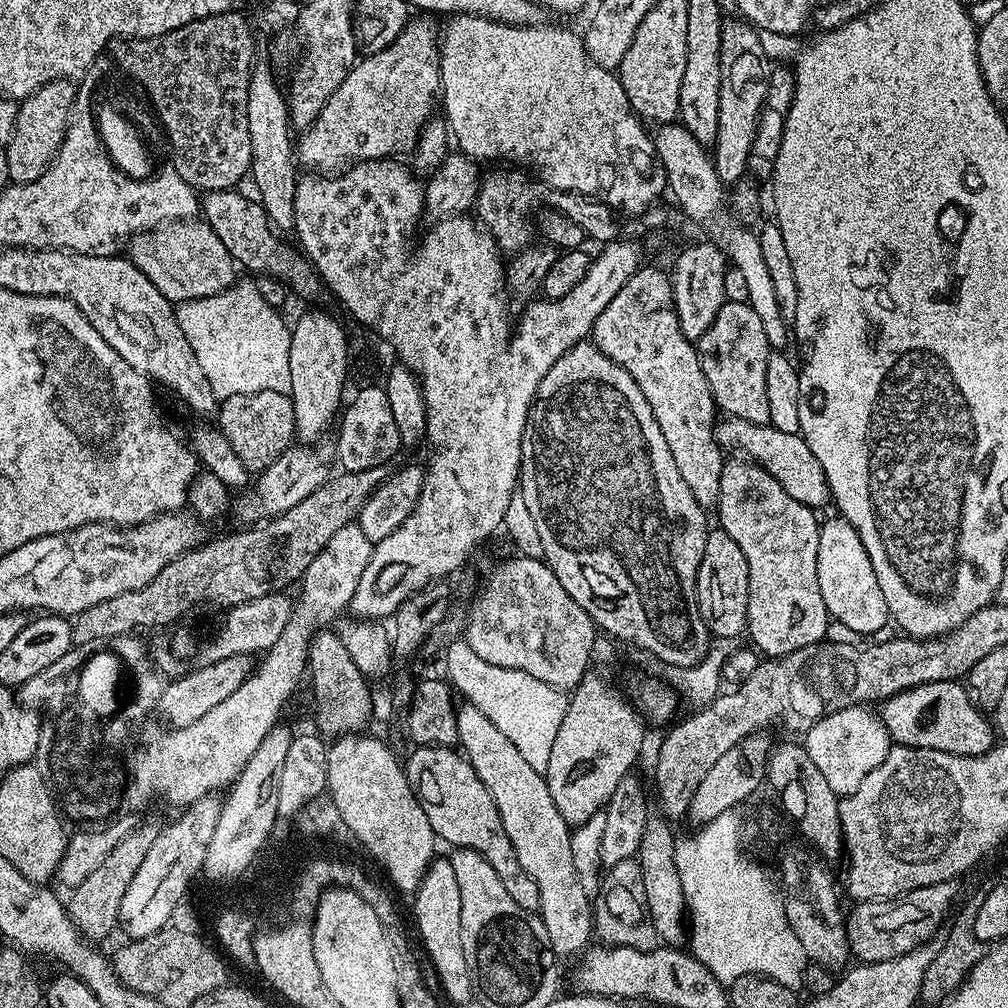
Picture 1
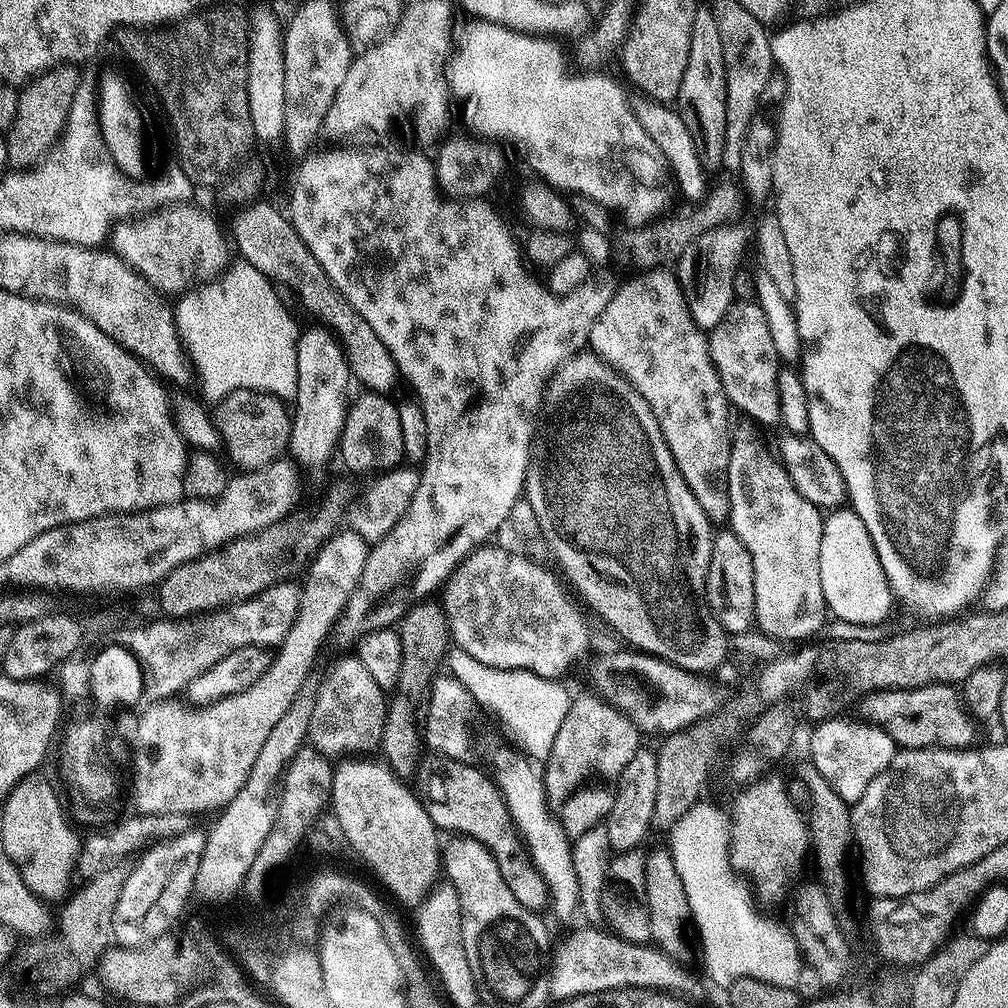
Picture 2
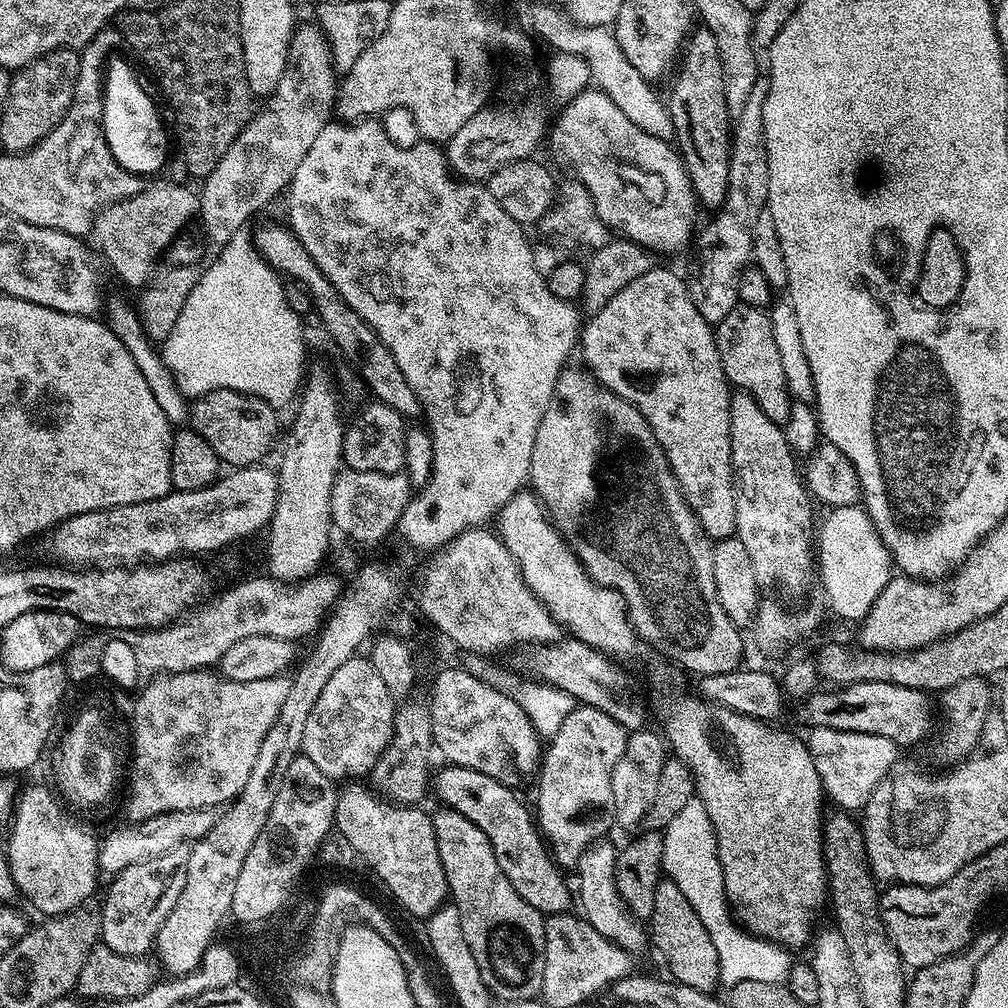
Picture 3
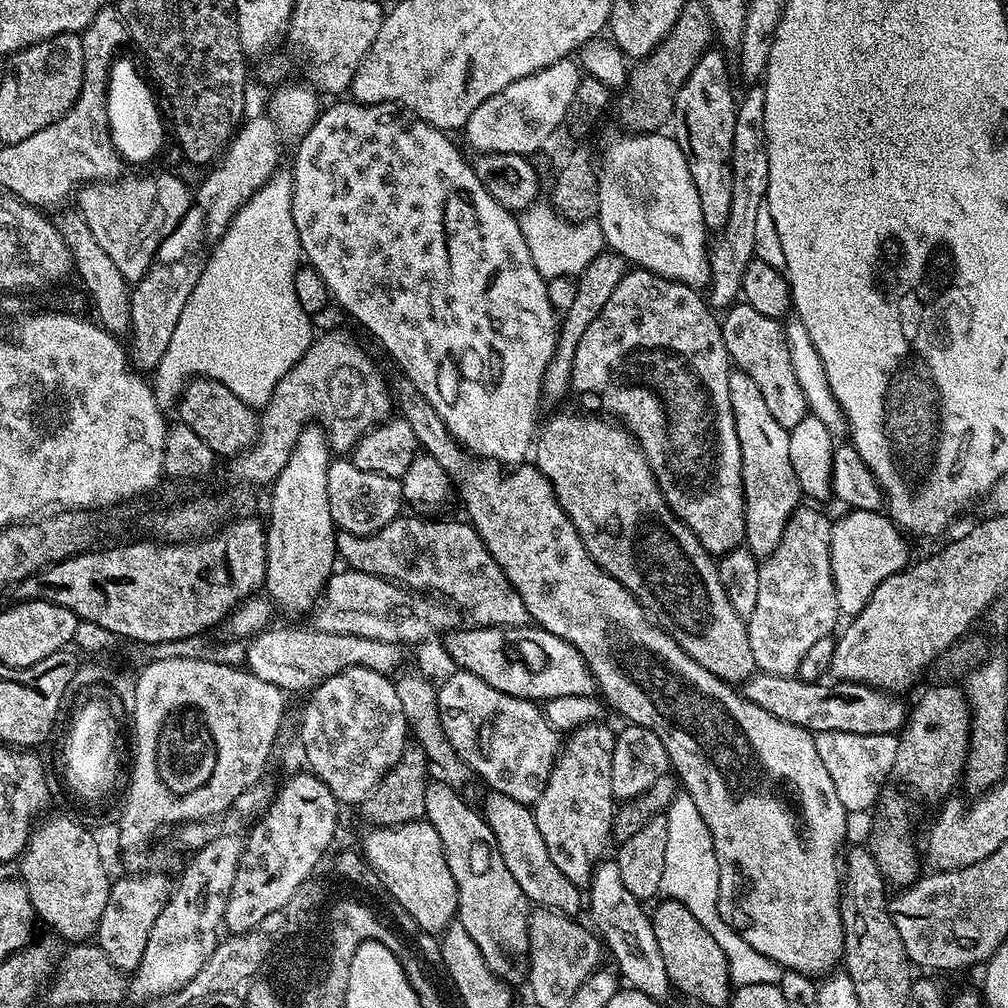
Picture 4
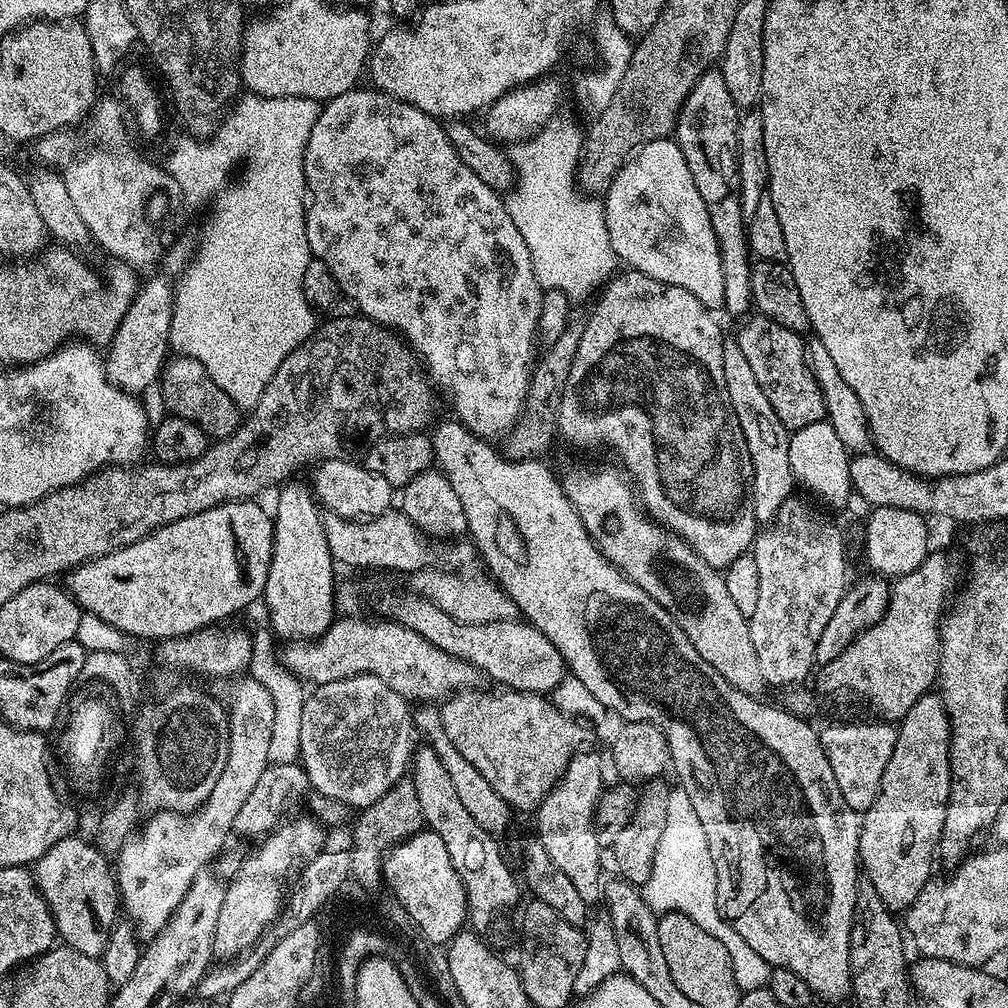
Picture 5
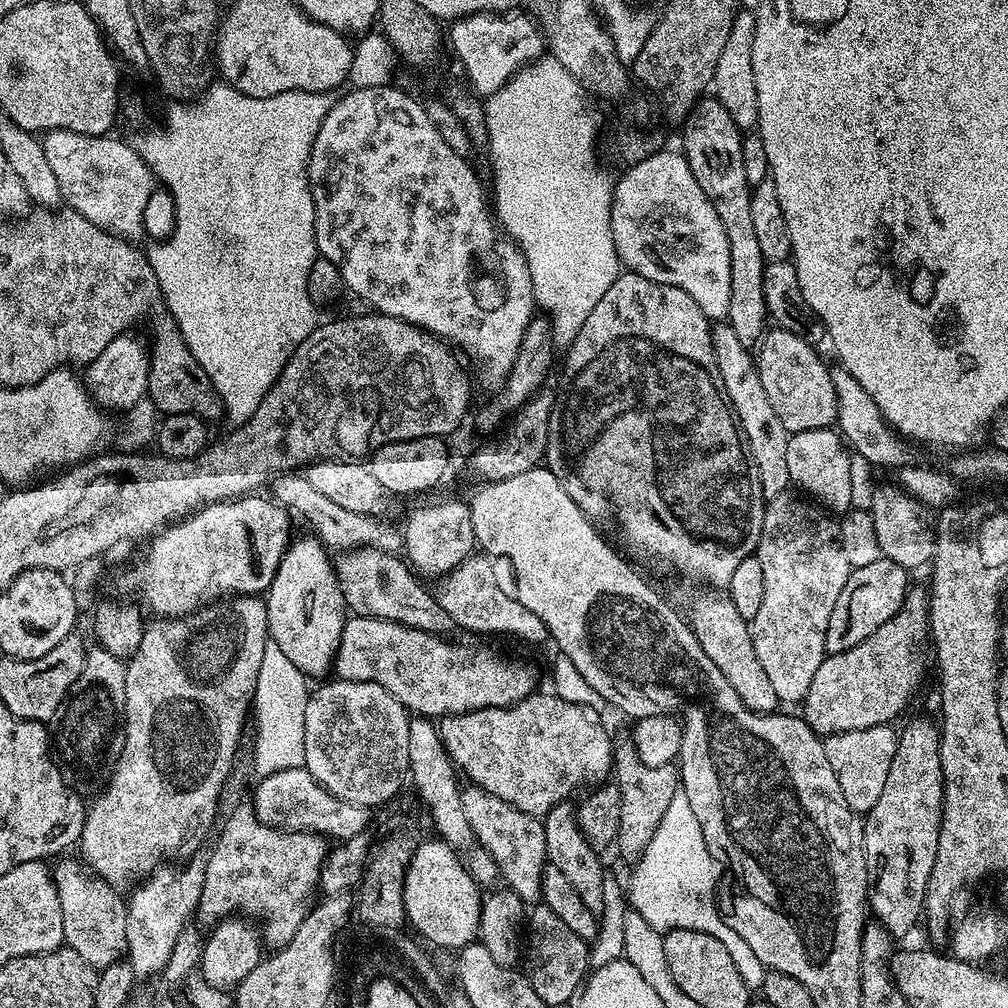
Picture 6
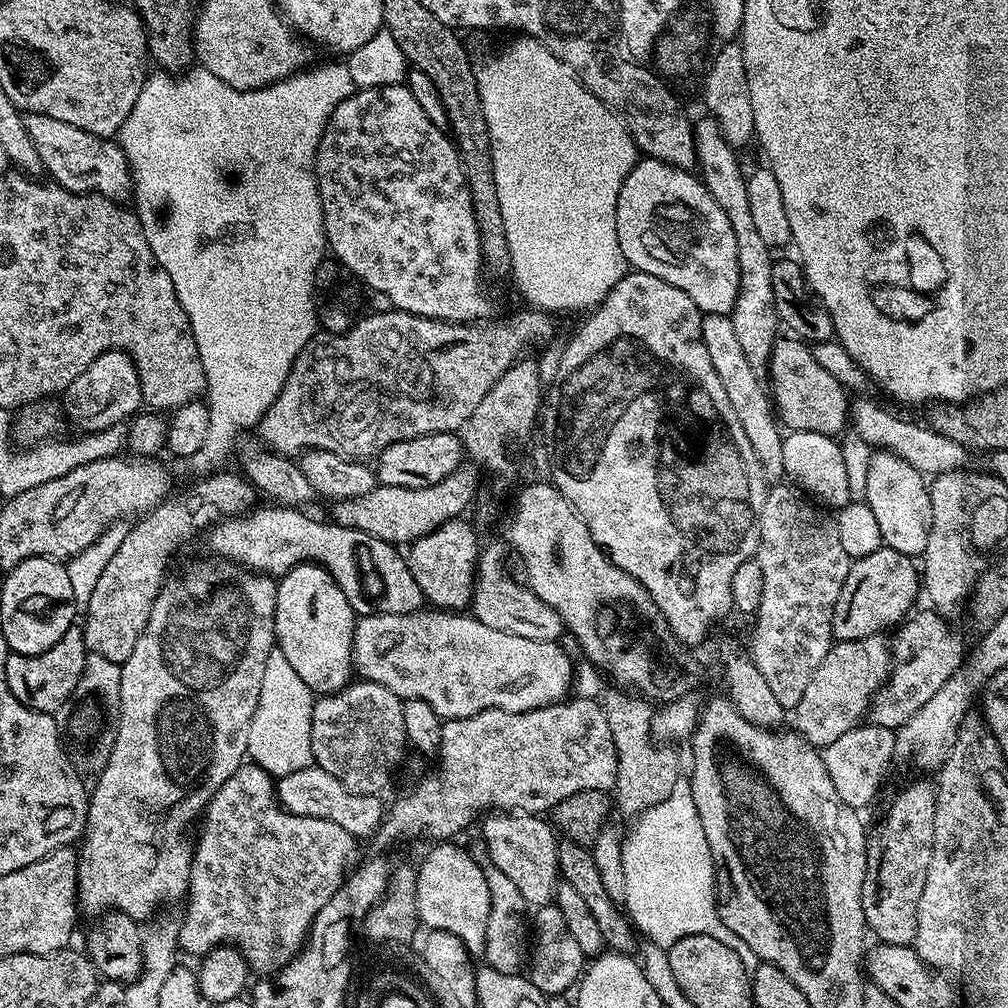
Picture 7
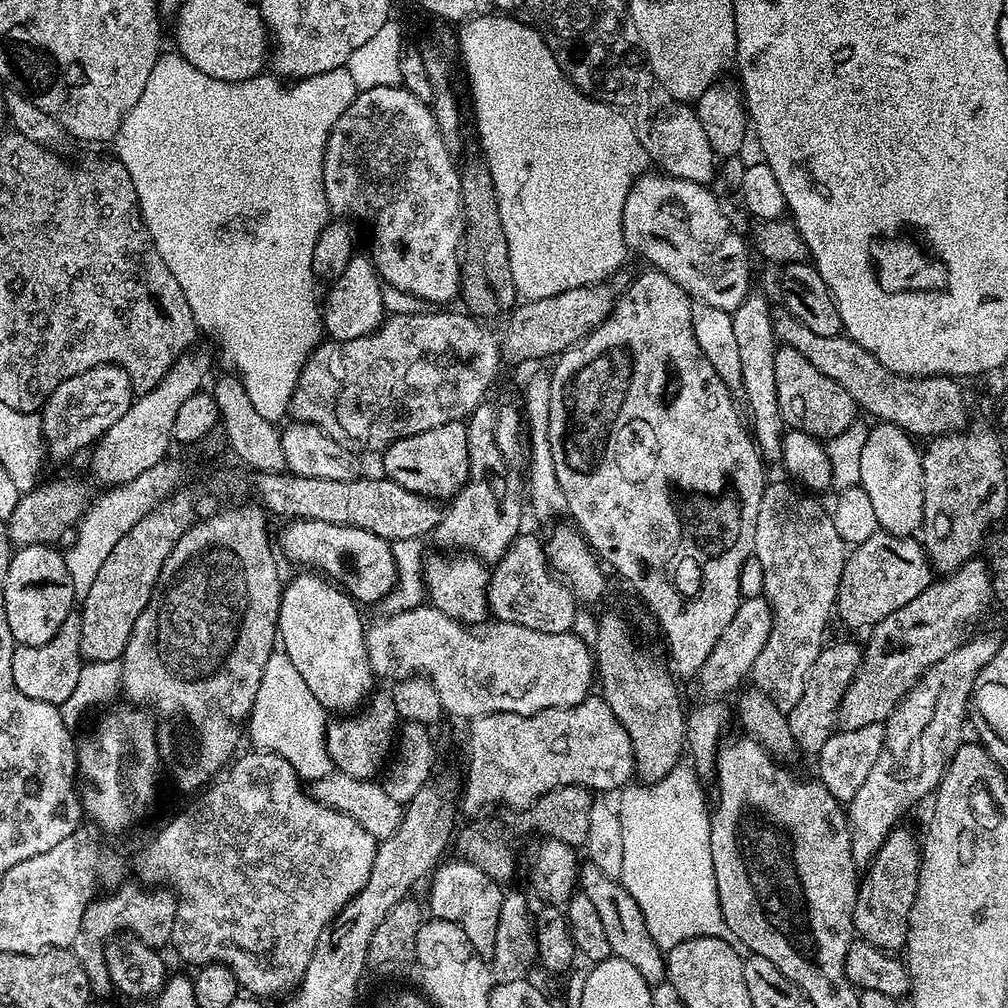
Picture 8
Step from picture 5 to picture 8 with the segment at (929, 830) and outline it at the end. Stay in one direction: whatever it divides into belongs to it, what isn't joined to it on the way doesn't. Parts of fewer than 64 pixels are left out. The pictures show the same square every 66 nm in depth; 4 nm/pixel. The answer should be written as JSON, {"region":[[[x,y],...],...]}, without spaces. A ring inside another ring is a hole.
{"region":[[[898,826],[889,833],[869,862],[868,872],[865,876],[863,873],[857,887],[852,915],[853,931],[861,941],[885,950],[900,950],[905,947],[909,912],[917,890],[920,854],[918,836],[907,832],[904,826]]]}

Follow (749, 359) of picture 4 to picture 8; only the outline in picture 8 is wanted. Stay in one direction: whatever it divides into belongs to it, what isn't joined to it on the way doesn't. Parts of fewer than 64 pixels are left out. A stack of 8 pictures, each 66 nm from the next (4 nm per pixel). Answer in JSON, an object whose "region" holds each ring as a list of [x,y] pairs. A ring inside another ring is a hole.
{"region":[[[777,347],[774,378],[778,385],[778,406],[789,429],[817,438],[831,438],[842,435],[852,424],[857,423],[858,409],[854,398],[850,398],[850,394],[846,394],[846,390],[842,390],[834,378],[826,378],[822,370],[810,366],[810,362],[802,358],[798,350]]]}

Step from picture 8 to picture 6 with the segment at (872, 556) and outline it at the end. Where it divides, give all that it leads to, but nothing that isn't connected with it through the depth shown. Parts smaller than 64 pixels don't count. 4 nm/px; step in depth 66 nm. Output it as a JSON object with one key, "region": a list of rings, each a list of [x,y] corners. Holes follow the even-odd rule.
{"region":[[[880,557],[870,566],[853,568],[846,578],[846,586],[842,586],[842,594],[838,594],[838,603],[830,614],[830,626],[826,626],[826,642],[824,651],[829,656],[842,654],[850,650],[850,646],[858,646],[858,642],[866,642],[870,634],[878,630],[878,626],[886,626],[894,614],[902,606],[910,587],[909,569],[898,566],[898,562]]]}

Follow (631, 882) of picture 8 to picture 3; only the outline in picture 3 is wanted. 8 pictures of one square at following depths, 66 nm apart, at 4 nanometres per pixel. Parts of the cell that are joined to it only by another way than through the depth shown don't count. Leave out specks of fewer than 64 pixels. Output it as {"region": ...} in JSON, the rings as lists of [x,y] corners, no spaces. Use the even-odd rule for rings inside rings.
{"region":[[[699,798],[686,802],[686,806],[682,806],[680,813],[674,817],[674,822],[663,829],[662,835],[663,875],[672,880],[674,886],[682,890],[682,894],[686,894],[686,902],[690,902],[690,906],[694,906],[694,914],[702,918],[702,926],[706,926],[706,934],[710,934],[714,950],[718,950],[720,984],[731,986],[738,982],[785,983],[794,963],[793,953],[771,940],[762,940],[751,932],[745,932],[734,919],[733,909],[724,893],[724,875],[716,849],[716,831],[712,829],[706,806],[702,806]]]}

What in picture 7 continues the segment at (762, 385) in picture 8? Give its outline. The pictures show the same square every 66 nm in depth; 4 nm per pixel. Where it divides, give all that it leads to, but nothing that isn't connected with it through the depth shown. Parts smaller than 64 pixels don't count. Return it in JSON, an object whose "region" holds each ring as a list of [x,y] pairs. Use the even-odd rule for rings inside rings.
{"region":[[[711,118],[696,120],[693,130],[696,140],[696,165],[698,175],[704,181],[706,190],[722,206],[722,214],[734,229],[734,242],[738,246],[738,298],[730,313],[732,325],[741,349],[746,353],[750,370],[761,382],[768,380],[768,363],[778,339],[778,317],[774,306],[774,282],[770,278],[774,263],[773,249],[758,235],[758,230],[750,214],[746,198],[746,172],[740,169],[737,149],[732,148],[722,138],[718,122]]]}

